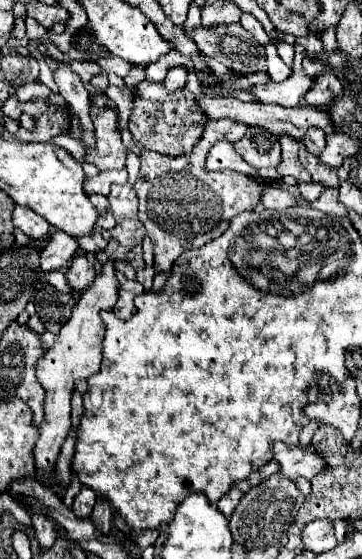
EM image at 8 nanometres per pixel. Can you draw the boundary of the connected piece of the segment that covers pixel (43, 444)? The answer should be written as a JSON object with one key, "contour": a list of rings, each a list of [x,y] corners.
{"contour":[[[112,263],[102,267],[102,273],[94,279],[94,283],[80,295],[76,305],[72,307],[72,317],[56,335],[54,345],[46,351],[46,355],[38,361],[38,379],[46,389],[44,397],[44,421],[40,423],[40,439],[34,447],[36,467],[40,471],[52,471],[56,465],[60,447],[70,431],[70,399],[74,393],[74,385],[80,379],[88,379],[90,375],[98,373],[102,361],[102,341],[104,341],[104,325],[100,319],[100,311],[110,311],[118,299],[118,281],[114,275]]]}

